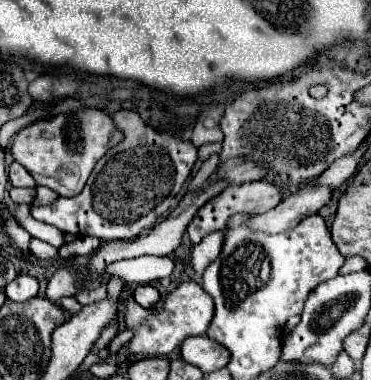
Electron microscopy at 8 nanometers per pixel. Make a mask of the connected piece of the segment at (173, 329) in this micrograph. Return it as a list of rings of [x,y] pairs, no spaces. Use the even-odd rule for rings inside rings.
[[[187,281],[187,284],[177,286],[171,294],[165,296],[165,306],[161,314],[155,314],[155,310],[141,308],[133,298],[123,298],[123,312],[125,312],[125,324],[127,328],[135,330],[133,340],[127,344],[133,354],[141,354],[145,358],[151,356],[167,356],[171,354],[185,338],[189,336],[201,336],[207,332],[209,322],[213,318],[213,298],[201,288],[199,282]]]

